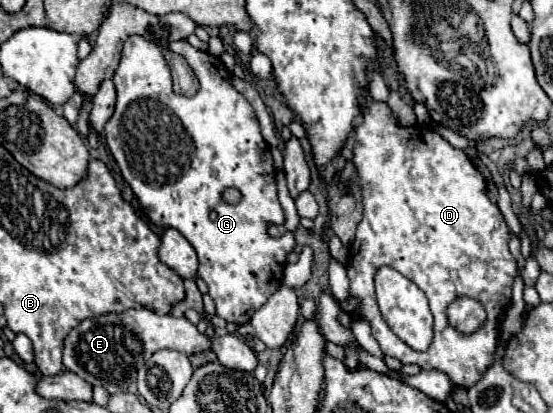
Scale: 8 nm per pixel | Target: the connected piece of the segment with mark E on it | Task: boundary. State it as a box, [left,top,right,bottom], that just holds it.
[62,306,258,394]

